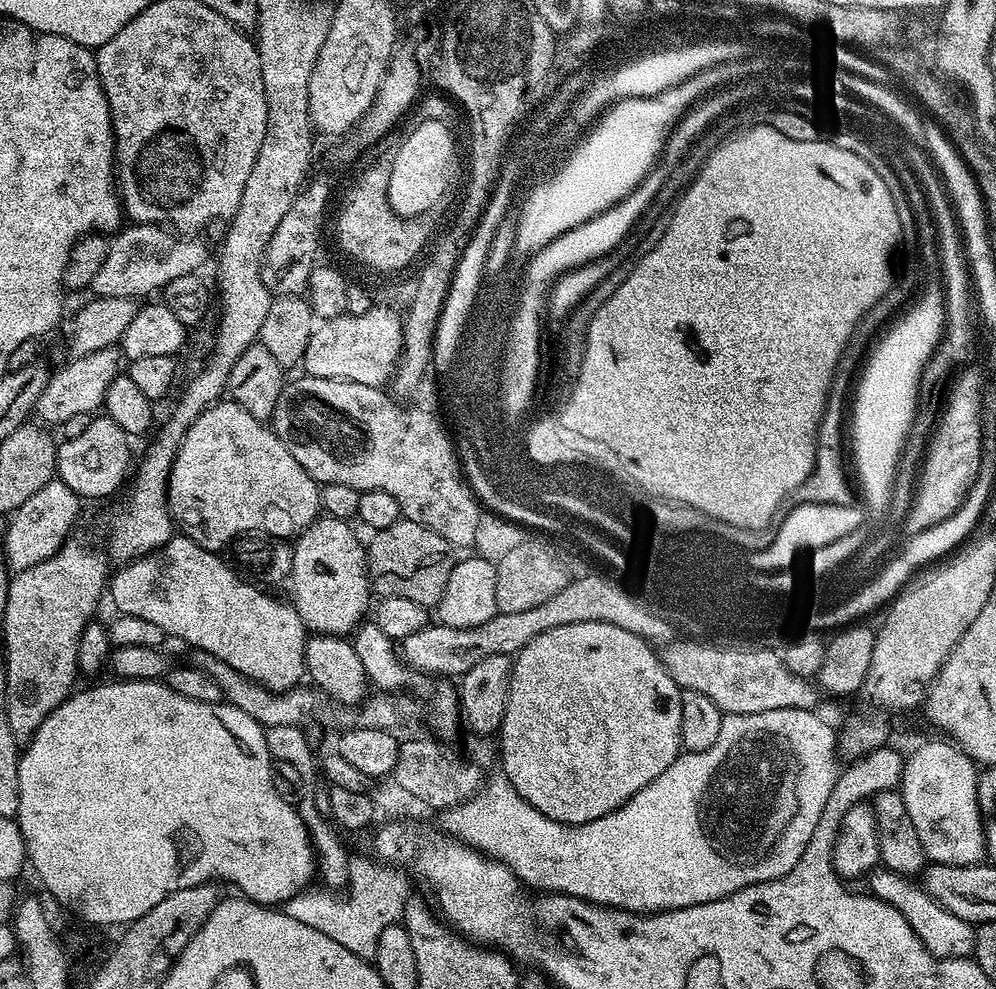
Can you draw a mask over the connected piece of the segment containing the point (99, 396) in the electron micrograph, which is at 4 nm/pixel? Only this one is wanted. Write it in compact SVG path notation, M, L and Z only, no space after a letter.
M116 346L94 350L90 354L69 361L61 372L53 371L49 375L46 390L42 390L38 398L34 416L41 425L63 426L66 418L74 418L74 414L95 413L103 405L106 390L110 390L110 382L114 382L114 378L122 372L122 353Z

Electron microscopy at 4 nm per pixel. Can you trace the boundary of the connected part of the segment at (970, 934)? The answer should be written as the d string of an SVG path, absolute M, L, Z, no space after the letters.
M887 870L877 871L871 880L871 895L890 906L894 906L894 910L898 910L898 914L902 914L902 918L906 918L906 922L910 922L914 934L918 934L918 938L922 940L922 946L926 946L926 950L930 950L930 954L934 954L938 958L972 956L972 947L976 941L973 925L966 923L954 914L950 914L950 910L946 910L934 898L930 898L923 887L916 885L915 888L912 885L915 883L910 882L909 877L899 876L897 872Z

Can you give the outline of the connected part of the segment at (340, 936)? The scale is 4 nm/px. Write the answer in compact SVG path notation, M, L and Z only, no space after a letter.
M353 855L349 862L349 880L346 887L348 900L343 900L343 895L329 891L324 886L309 886L288 900L286 910L290 918L298 918L298 922L314 926L314 930L326 934L326 938L334 938L338 946L346 946L350 954L371 961L378 950L378 938L382 930L403 917L406 903L403 886L396 884L395 874L384 868L387 867L375 859L367 860L364 856Z

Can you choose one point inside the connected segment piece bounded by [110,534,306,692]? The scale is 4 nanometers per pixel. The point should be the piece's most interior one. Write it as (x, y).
(189, 592)

